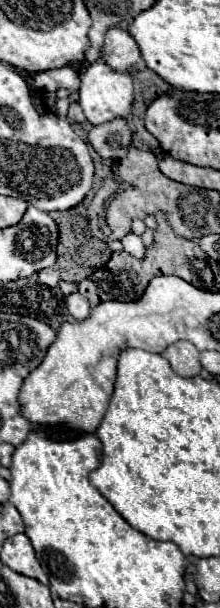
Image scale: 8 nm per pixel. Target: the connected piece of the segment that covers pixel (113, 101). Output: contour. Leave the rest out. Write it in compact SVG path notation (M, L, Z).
M101 58L89 64L89 68L81 74L81 88L79 88L79 104L87 122L103 124L117 116L129 116L133 102L133 78L127 72L111 70Z

